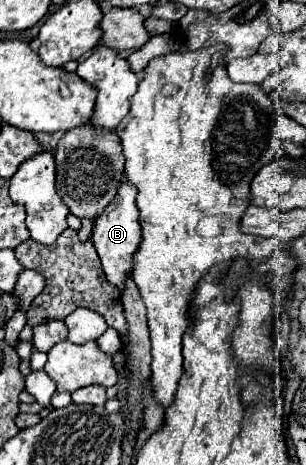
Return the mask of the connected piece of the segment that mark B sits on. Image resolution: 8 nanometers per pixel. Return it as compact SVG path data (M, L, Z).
M121 181L117 187L117 195L115 199L105 207L103 215L97 217L95 227L93 227L93 245L101 257L101 265L103 271L107 275L107 279L117 285L119 289L123 289L123 281L125 277L133 271L133 253L137 251L139 239L141 239L141 227L137 221L137 207L135 207L135 195L137 191L133 189L133 185L129 185L127 181Z

